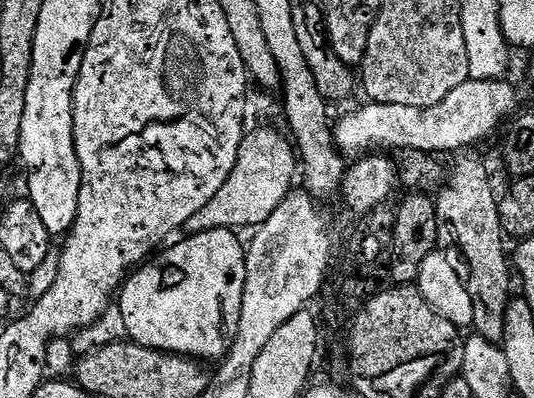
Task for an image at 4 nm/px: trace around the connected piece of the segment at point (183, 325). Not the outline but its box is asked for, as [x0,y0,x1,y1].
[118,230,247,360]

